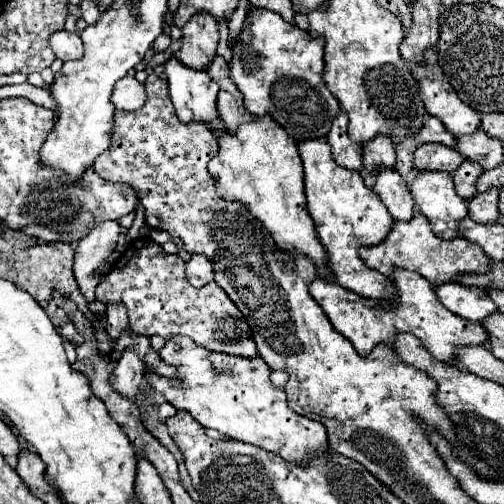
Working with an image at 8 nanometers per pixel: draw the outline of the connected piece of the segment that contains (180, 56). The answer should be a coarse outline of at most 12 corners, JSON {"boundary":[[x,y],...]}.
{"boundary":[[198,13],[182,29],[174,59],[204,71],[216,57],[218,23]]}

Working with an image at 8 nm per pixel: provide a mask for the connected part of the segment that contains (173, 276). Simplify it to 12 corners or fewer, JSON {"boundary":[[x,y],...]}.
{"boundary":[[130,245],[96,299],[128,309],[136,335],[186,335],[258,355],[218,283],[186,279],[182,257]]}

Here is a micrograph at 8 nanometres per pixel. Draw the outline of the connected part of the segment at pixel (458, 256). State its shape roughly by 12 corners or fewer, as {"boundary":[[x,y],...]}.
{"boundary":[[422,213],[396,221],[360,259],[386,277],[416,271],[434,287],[488,273],[462,237],[436,237]]}

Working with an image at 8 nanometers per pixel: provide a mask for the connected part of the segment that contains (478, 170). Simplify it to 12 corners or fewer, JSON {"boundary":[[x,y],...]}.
{"boundary":[[466,159],[454,173],[456,193],[470,201],[482,167]]}

